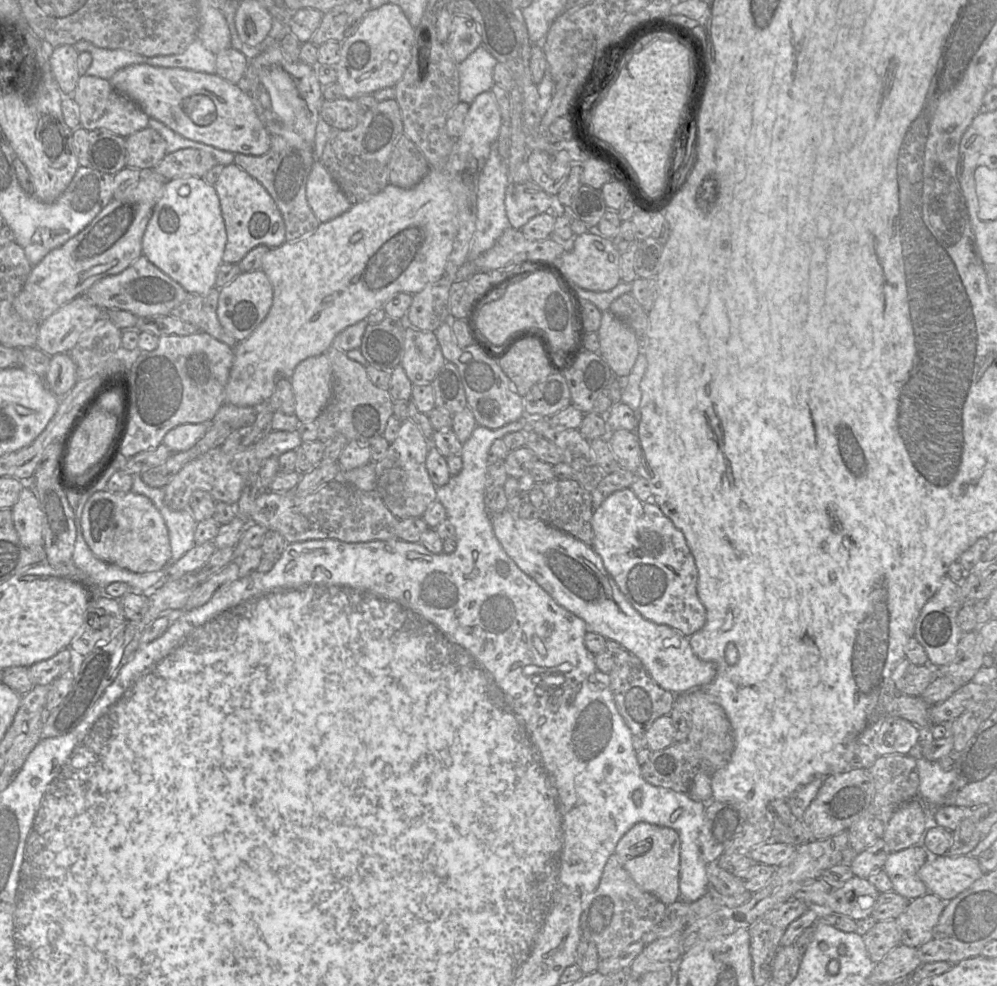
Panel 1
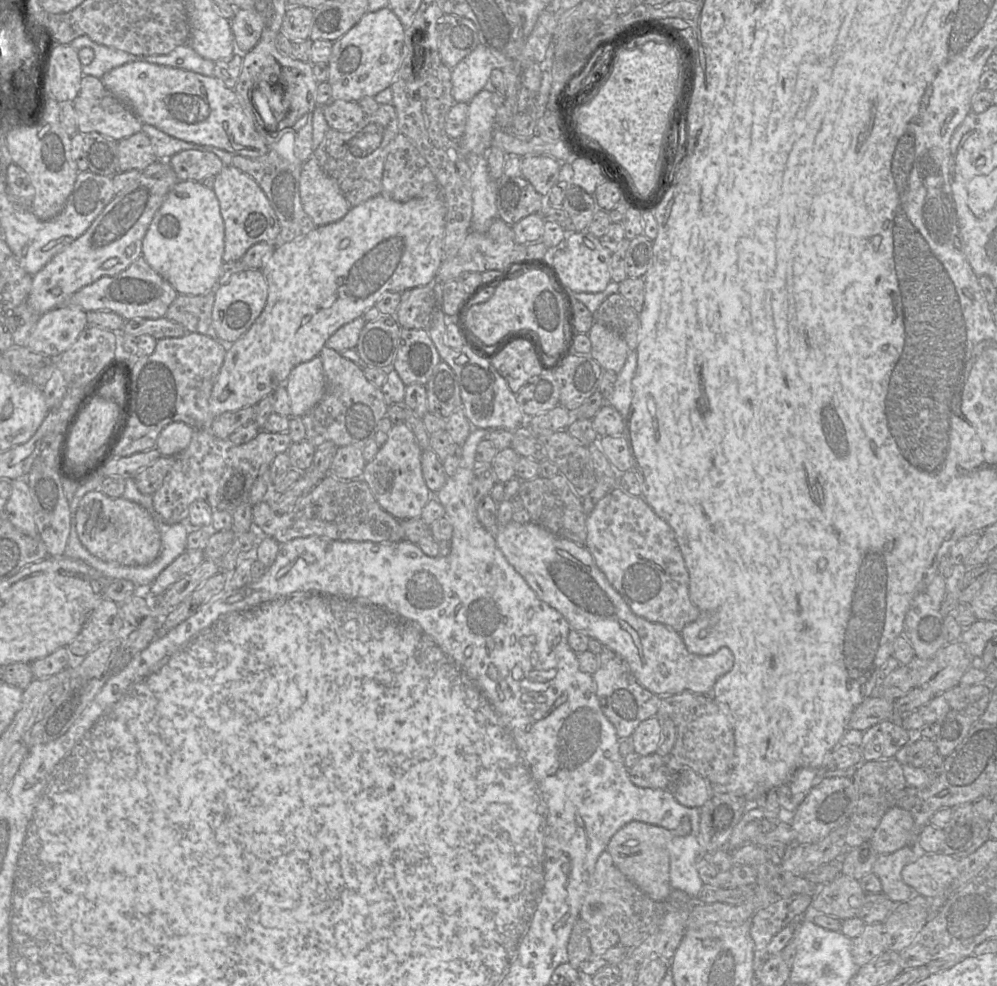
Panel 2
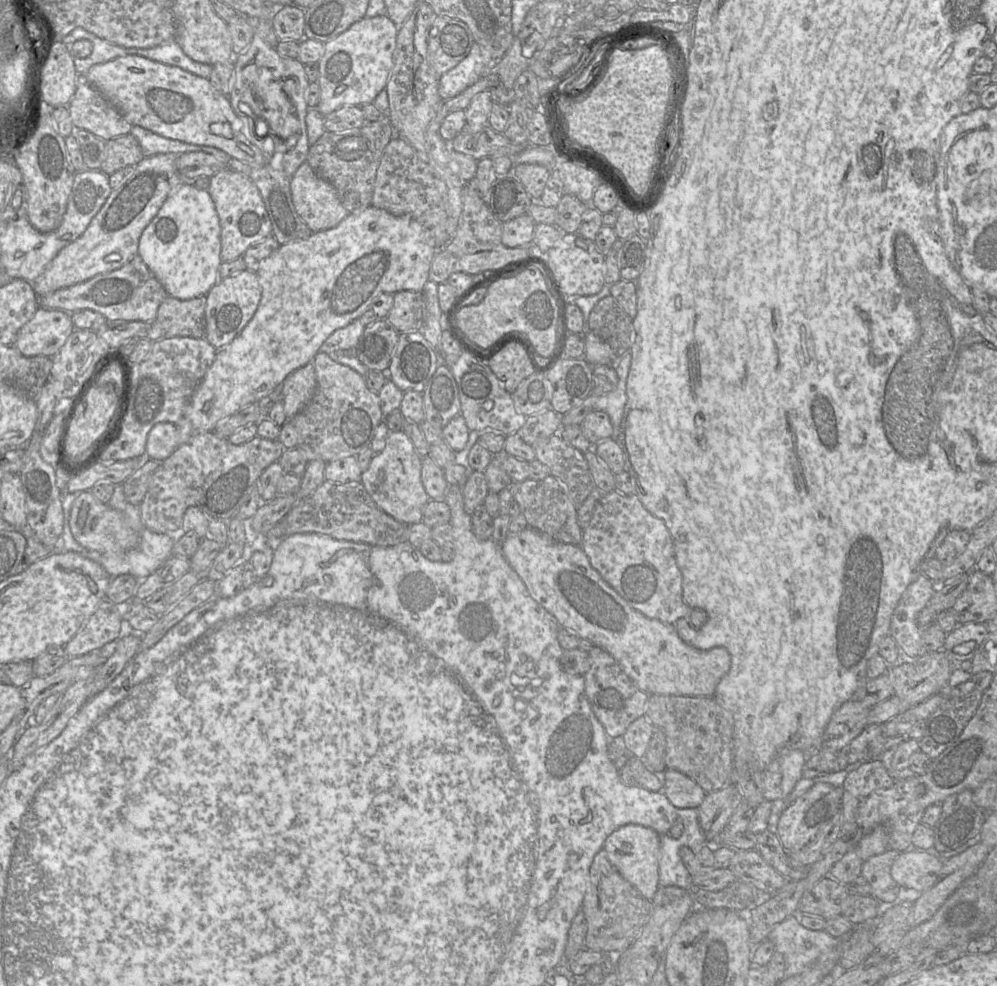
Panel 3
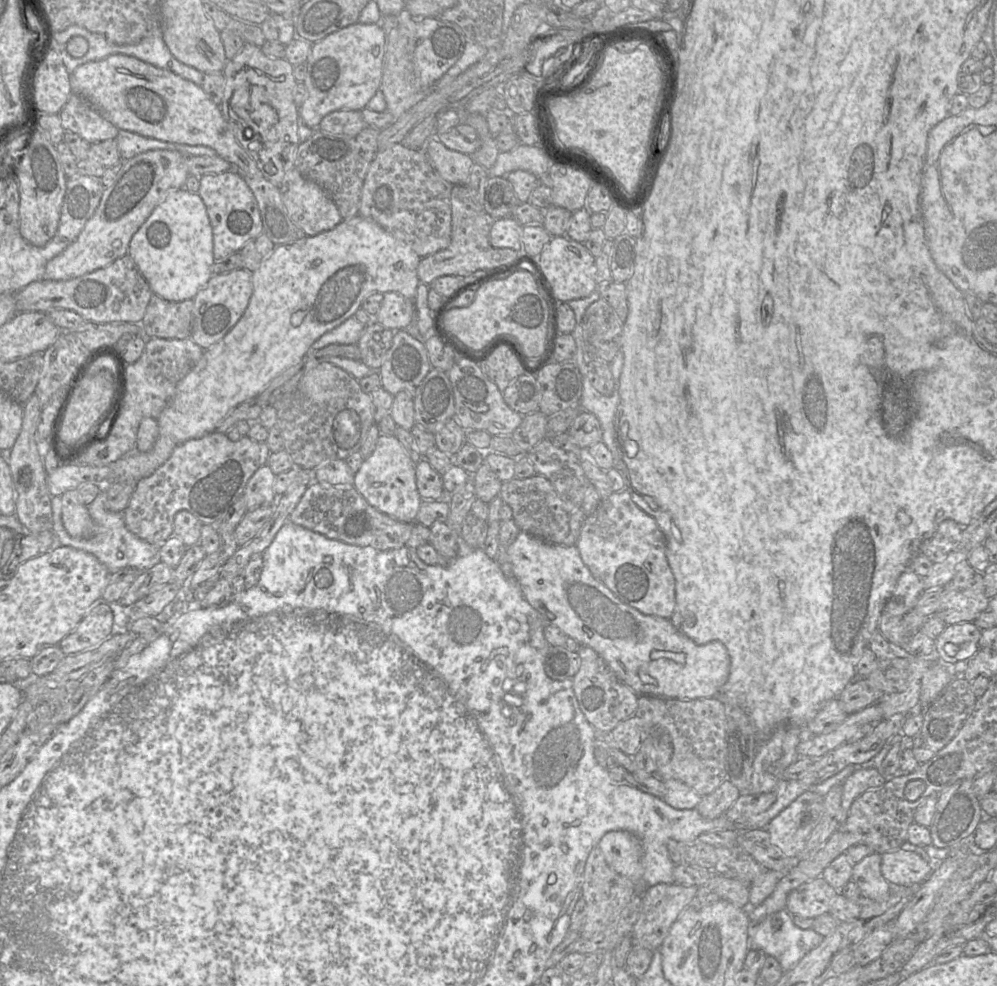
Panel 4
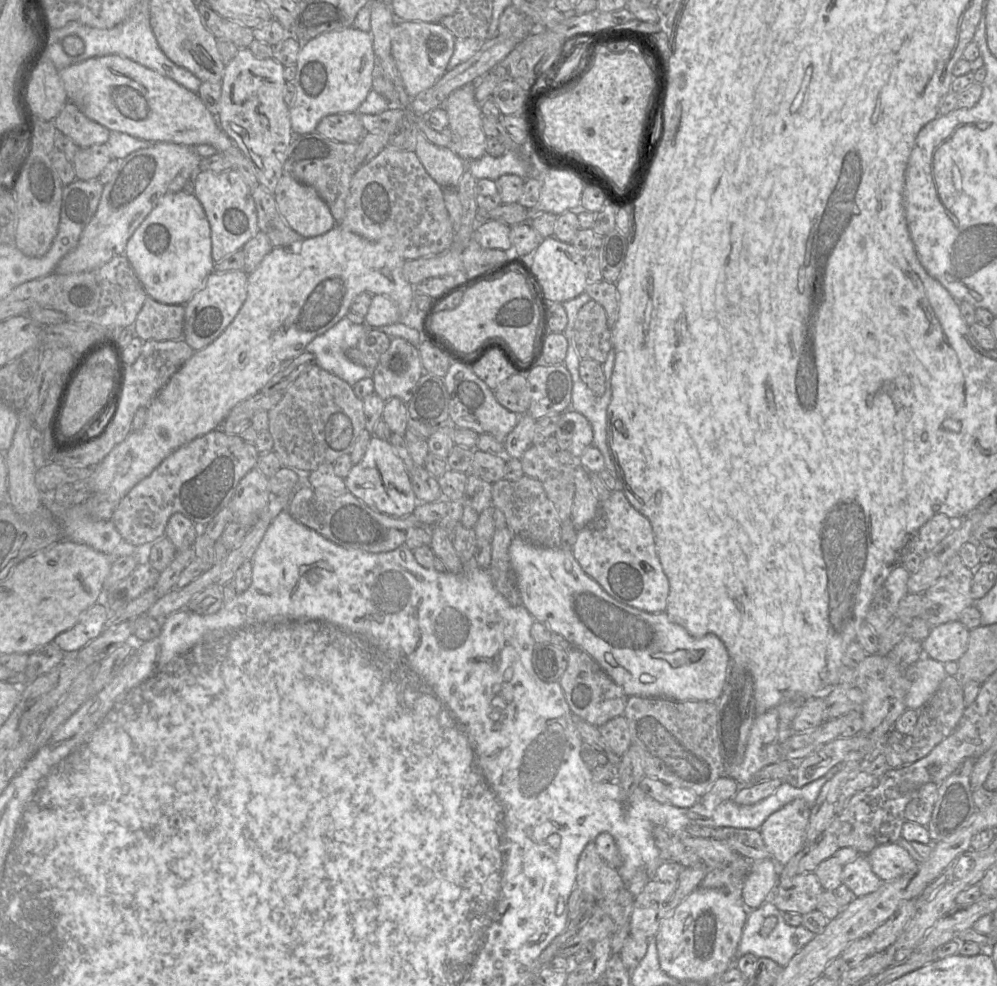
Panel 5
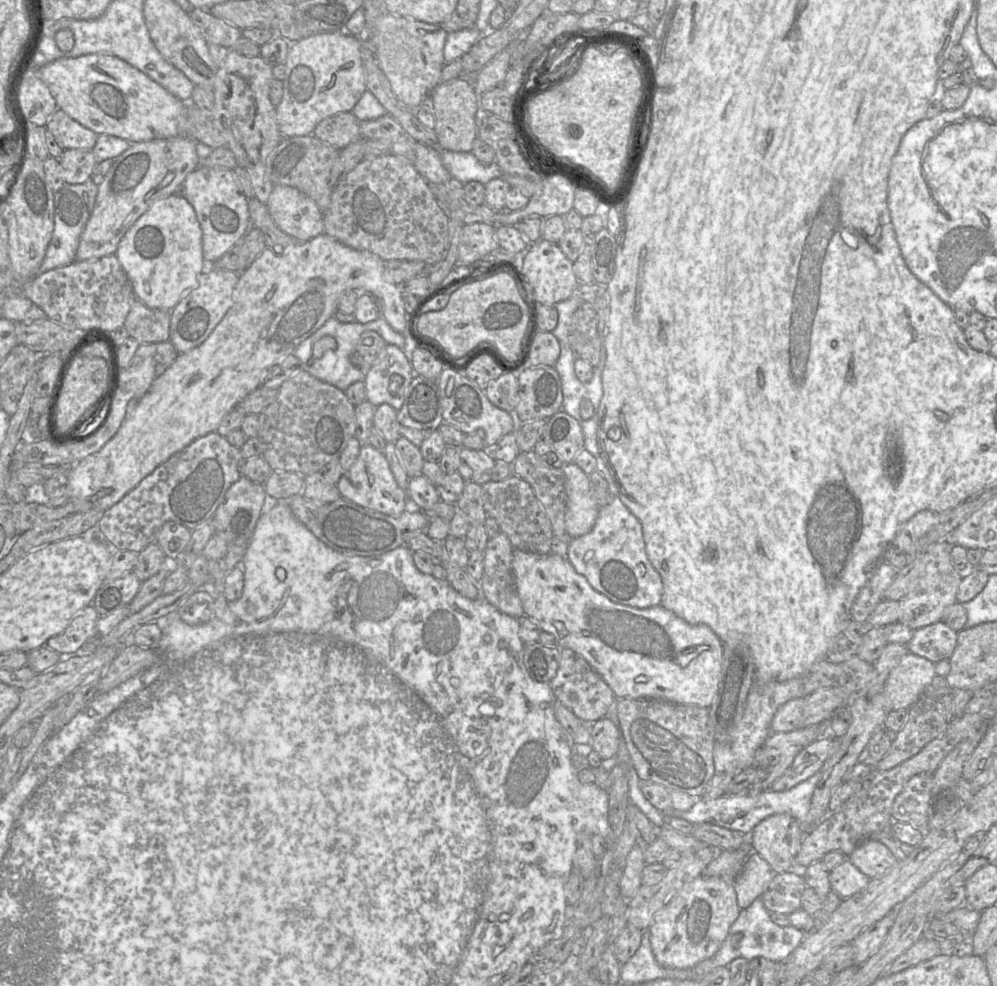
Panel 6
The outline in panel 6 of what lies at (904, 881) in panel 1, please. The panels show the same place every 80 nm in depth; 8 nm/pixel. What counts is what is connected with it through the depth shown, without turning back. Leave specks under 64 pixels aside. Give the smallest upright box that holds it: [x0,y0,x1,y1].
[829,859,871,899]

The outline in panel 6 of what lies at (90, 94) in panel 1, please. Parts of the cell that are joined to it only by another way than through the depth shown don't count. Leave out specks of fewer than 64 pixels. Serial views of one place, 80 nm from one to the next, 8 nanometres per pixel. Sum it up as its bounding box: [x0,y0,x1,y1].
[45,109,98,150]

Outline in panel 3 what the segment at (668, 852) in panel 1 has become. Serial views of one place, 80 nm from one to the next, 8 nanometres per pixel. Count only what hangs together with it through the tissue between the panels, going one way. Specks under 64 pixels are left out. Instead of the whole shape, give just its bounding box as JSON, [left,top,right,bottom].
[603,824,660,900]

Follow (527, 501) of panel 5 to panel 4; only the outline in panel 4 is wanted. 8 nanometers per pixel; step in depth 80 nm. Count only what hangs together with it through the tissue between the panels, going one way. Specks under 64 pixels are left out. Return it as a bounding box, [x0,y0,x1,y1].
[499,475,577,545]

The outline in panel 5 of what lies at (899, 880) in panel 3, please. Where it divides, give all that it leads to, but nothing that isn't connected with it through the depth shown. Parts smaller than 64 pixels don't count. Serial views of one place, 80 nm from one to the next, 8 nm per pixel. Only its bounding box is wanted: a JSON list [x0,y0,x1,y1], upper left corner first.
[867,843,919,881]

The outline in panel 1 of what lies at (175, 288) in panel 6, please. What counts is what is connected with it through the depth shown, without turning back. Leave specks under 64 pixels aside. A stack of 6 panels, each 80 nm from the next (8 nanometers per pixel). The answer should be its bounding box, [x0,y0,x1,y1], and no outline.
[142,176,227,295]

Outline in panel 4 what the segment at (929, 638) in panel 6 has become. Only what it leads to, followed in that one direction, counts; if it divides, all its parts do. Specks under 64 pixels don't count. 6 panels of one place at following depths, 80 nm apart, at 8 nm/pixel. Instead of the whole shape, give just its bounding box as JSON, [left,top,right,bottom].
[935,622,981,663]

